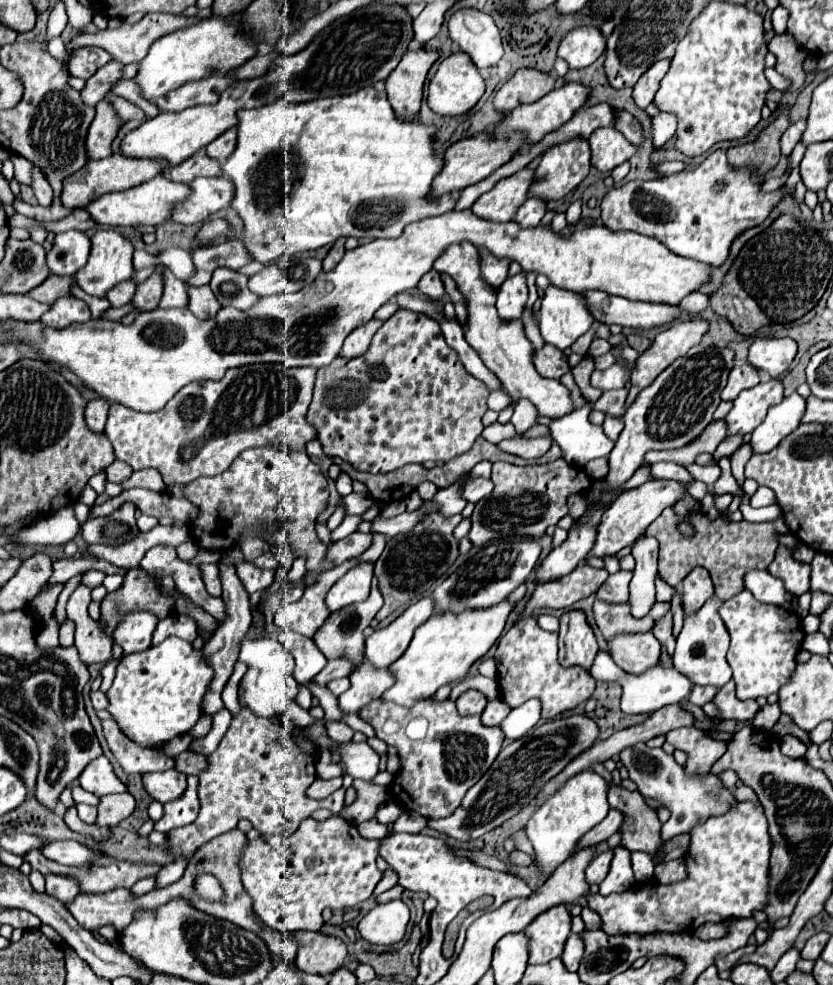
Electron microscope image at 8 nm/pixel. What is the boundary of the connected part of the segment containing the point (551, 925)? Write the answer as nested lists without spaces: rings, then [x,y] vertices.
[[[565,904],[553,906],[549,910],[545,910],[539,918],[535,918],[527,928],[525,928],[527,936],[531,938],[529,944],[529,964],[545,964],[547,960],[553,960],[557,956],[561,956],[563,946],[571,934],[571,912]]]

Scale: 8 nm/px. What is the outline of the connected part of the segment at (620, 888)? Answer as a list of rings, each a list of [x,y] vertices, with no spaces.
[[[615,846],[613,862],[611,862],[607,878],[599,884],[599,894],[609,896],[613,892],[625,892],[627,888],[633,888],[633,884],[635,884],[635,878],[631,870],[631,852]]]

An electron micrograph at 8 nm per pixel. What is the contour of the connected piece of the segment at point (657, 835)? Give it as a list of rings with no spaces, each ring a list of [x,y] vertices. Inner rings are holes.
[[[609,784],[609,804],[625,814],[625,822],[621,826],[621,844],[631,852],[641,850],[651,856],[661,848],[661,822],[657,812],[647,806],[645,798],[639,792],[631,792],[623,786]]]

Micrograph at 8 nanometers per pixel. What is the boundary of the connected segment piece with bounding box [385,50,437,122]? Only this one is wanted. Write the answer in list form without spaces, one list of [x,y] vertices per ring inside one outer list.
[[[415,50],[407,52],[395,72],[385,80],[389,102],[399,120],[415,120],[421,110],[423,84],[431,64],[437,60],[435,52]]]

